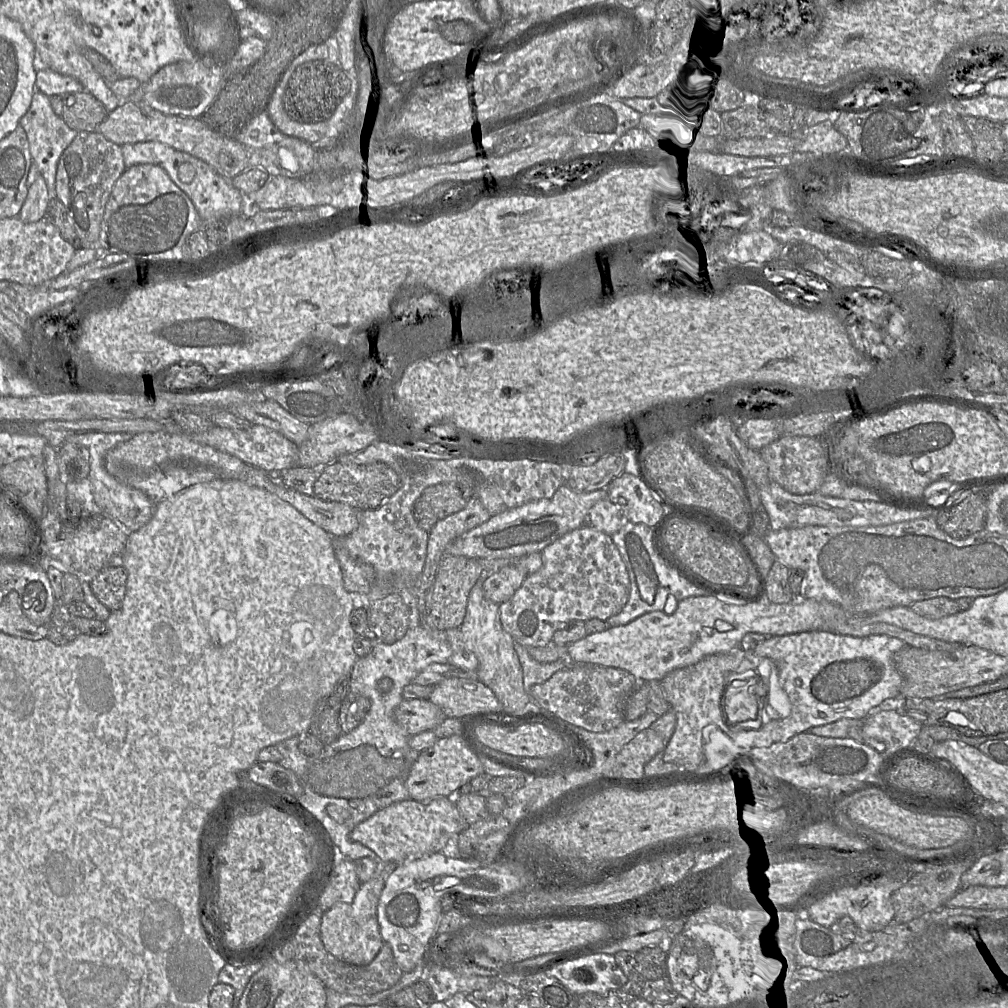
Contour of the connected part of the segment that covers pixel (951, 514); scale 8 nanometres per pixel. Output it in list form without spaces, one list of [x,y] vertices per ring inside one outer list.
[[[977,491],[970,494],[958,504],[950,505],[949,501],[939,507],[936,512],[936,521],[947,534],[954,538],[965,538],[978,531],[984,526],[988,518],[989,491]]]

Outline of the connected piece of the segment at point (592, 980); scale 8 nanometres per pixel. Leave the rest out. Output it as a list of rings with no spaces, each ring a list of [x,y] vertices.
[[[592,953],[559,963],[545,971],[574,995],[616,992],[628,980],[612,954]]]

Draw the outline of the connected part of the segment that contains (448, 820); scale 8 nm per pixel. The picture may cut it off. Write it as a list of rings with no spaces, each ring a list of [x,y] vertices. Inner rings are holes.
[[[447,797],[434,798],[428,802],[409,799],[374,813],[352,830],[351,838],[371,849],[386,864],[396,865],[436,852],[449,857],[461,857],[458,837],[468,825],[455,802]]]

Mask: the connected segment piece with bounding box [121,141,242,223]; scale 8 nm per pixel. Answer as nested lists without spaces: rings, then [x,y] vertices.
[[[157,141],[125,144],[121,146],[121,150],[125,168],[138,164],[154,164],[162,167],[170,179],[191,199],[203,223],[222,222],[241,213],[242,194],[234,187],[232,180],[223,177],[202,160]]]

